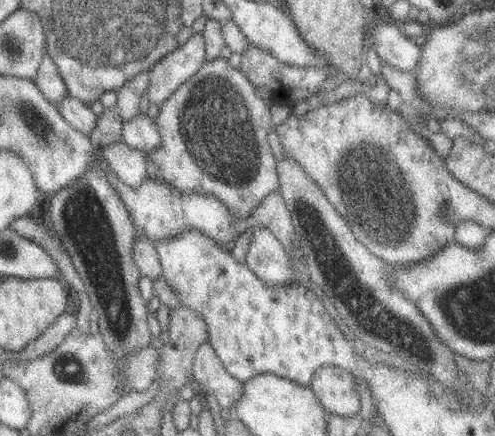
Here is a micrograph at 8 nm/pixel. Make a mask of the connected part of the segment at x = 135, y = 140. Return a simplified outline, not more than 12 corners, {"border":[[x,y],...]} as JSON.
{"border":[[139,112],[121,122],[121,141],[148,153],[158,147],[154,122]]}

